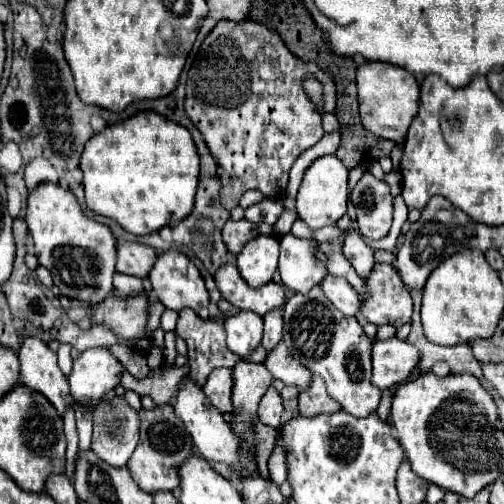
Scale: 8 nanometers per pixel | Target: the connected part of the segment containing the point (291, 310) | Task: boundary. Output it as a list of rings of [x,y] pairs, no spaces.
[[[313,287],[309,293],[295,293],[283,307],[283,341],[289,349],[289,353],[299,361],[309,367],[315,375],[323,377],[329,395],[353,417],[367,417],[373,413],[379,405],[381,391],[371,385],[371,345],[373,341],[363,333],[363,327],[357,319],[349,319],[341,315],[329,303],[329,299],[323,295],[321,287]]]

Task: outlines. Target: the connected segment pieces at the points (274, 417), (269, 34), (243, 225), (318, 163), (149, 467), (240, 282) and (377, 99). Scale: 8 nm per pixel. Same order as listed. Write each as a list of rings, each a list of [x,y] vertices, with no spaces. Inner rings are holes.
[[[271,387],[263,399],[261,399],[261,407],[259,407],[259,421],[271,427],[279,427],[281,423],[281,411],[283,411],[283,399],[281,393]]]
[[[245,19],[245,23],[221,21],[203,39],[199,53],[187,73],[185,113],[199,127],[217,165],[225,171],[225,175],[229,175],[221,187],[221,205],[227,211],[239,205],[239,199],[247,189],[259,189],[265,197],[283,197],[289,169],[295,159],[325,135],[321,125],[323,115],[303,89],[303,81],[307,77],[315,77],[323,85],[323,111],[333,113],[335,85],[329,73],[321,71],[315,63],[305,63],[297,59],[285,47],[281,37],[265,25],[251,19]]]
[[[241,219],[241,221],[227,221],[225,227],[223,227],[223,241],[227,245],[227,251],[231,255],[237,255],[247,241],[251,241],[253,237],[257,237],[259,231],[257,231],[257,225],[247,221],[247,219]]]
[[[325,155],[315,159],[301,181],[301,187],[297,191],[297,215],[307,223],[309,229],[321,229],[325,225],[337,223],[347,211],[347,201],[349,201],[349,187],[347,187],[347,175],[349,169],[341,163],[337,155]]]
[[[167,403],[163,407],[155,407],[153,411],[141,409],[139,411],[139,445],[135,447],[127,469],[133,475],[133,481],[141,487],[145,493],[157,493],[157,491],[173,491],[179,485],[177,467],[193,453],[193,443],[189,433],[185,431],[185,425],[175,417],[173,407]]]
[[[227,263],[225,267],[219,267],[215,271],[215,283],[221,295],[235,307],[243,311],[253,311],[257,315],[265,315],[267,311],[275,307],[283,307],[285,291],[279,283],[269,281],[257,289],[251,289],[245,279],[241,279],[241,273],[235,269],[233,263]]]
[[[365,61],[357,67],[357,87],[359,87],[359,111],[363,127],[377,137],[385,137],[401,145],[405,141],[413,117],[417,115],[419,105],[417,79],[401,67],[379,61]]]

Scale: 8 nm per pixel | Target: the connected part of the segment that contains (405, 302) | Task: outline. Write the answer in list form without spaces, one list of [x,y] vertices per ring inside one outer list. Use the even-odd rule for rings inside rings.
[[[375,263],[367,279],[367,291],[369,291],[369,297],[367,297],[367,321],[369,323],[375,323],[375,325],[389,323],[393,327],[401,327],[403,323],[411,321],[411,313],[413,313],[411,295],[407,287],[403,285],[403,281],[399,281],[399,273],[395,271],[393,265]]]

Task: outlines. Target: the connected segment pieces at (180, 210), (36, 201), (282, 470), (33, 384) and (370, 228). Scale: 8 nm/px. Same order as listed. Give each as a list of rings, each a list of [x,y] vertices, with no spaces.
[[[139,111],[119,123],[107,125],[101,133],[95,133],[81,153],[79,169],[83,171],[87,207],[97,215],[111,217],[133,235],[149,235],[163,225],[173,227],[193,209],[199,177],[199,155],[193,137],[183,125],[165,121],[165,117],[155,111]]]
[[[57,183],[37,185],[29,191],[25,221],[35,243],[39,265],[51,271],[53,285],[59,293],[79,299],[81,303],[99,303],[113,291],[117,239],[107,225],[83,215],[69,189],[63,189]]]
[[[281,439],[277,441],[271,457],[269,457],[269,475],[277,485],[283,485],[287,479],[287,465],[285,465],[285,449],[281,445]]]
[[[25,339],[19,347],[19,379],[29,389],[43,393],[63,415],[65,407],[73,405],[73,397],[69,395],[67,377],[57,365],[57,355],[43,343],[41,339]]]
[[[365,173],[351,193],[357,213],[357,227],[367,239],[383,239],[393,221],[393,197],[385,181]]]

